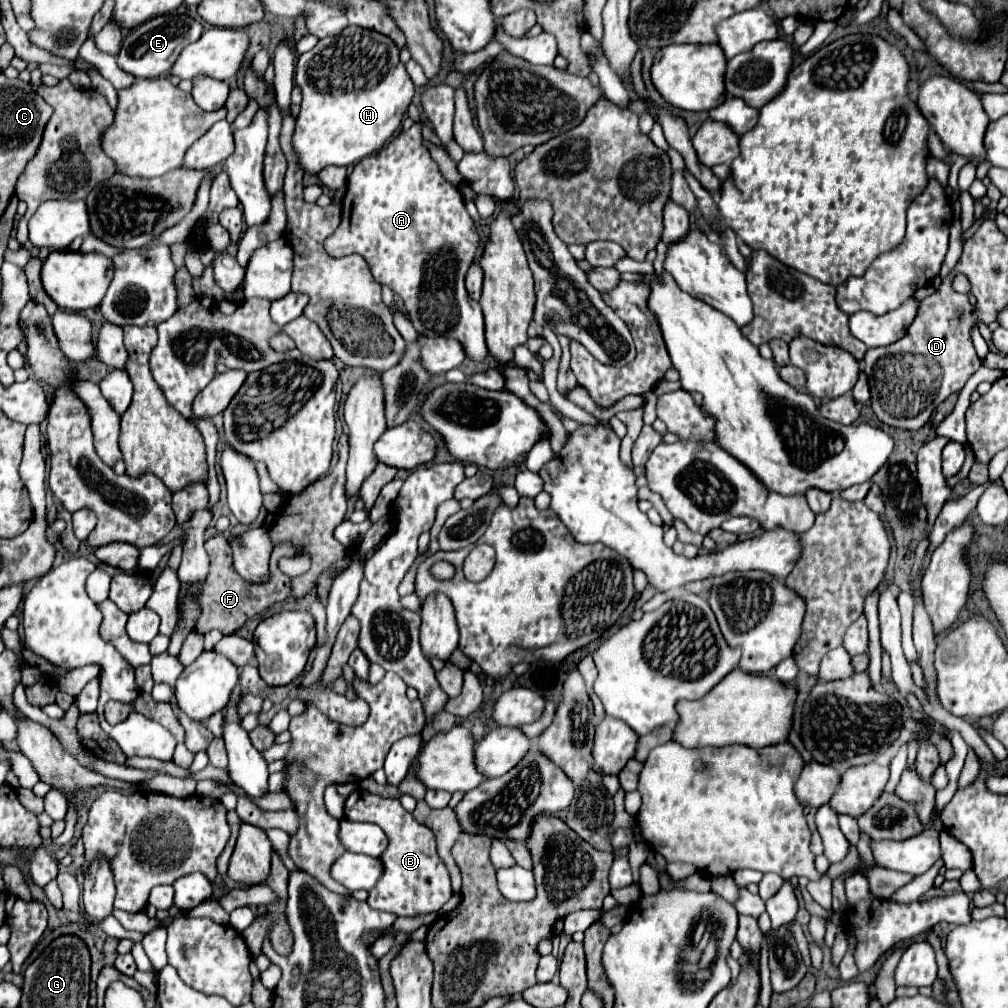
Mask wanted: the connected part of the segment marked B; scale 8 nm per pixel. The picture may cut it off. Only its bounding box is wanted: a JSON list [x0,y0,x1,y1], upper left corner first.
[345,789,451,917]

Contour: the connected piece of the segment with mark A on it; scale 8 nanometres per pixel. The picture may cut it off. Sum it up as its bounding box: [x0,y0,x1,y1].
[325,123,489,363]

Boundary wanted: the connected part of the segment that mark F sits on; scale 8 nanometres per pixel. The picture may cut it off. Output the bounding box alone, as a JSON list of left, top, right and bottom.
[195,537,293,635]

